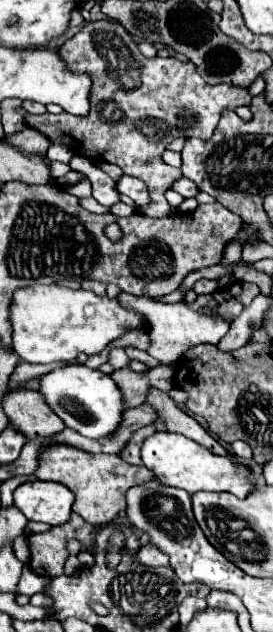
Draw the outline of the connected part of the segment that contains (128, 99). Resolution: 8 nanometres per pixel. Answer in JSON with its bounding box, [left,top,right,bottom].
[17,20,251,218]

